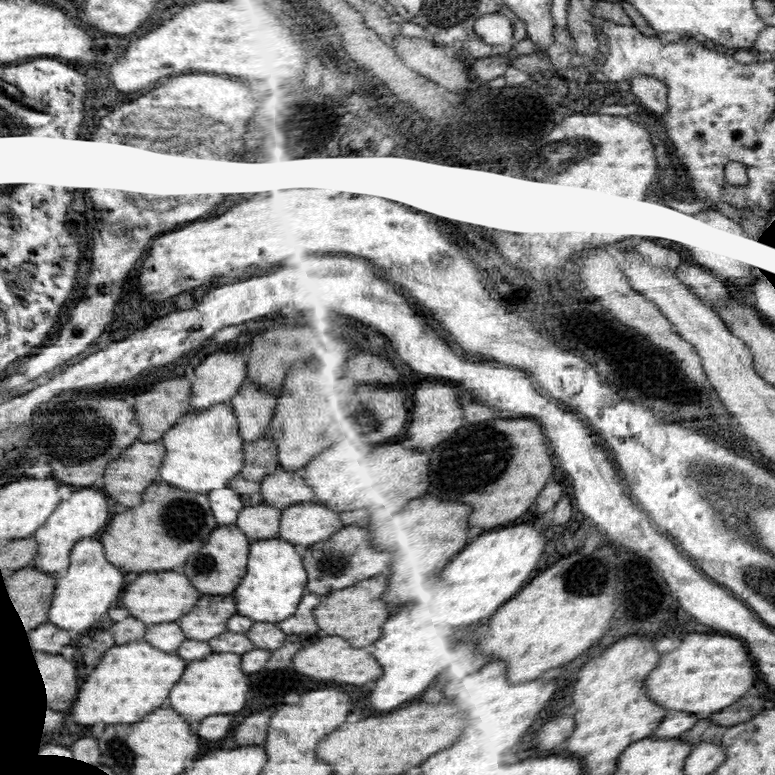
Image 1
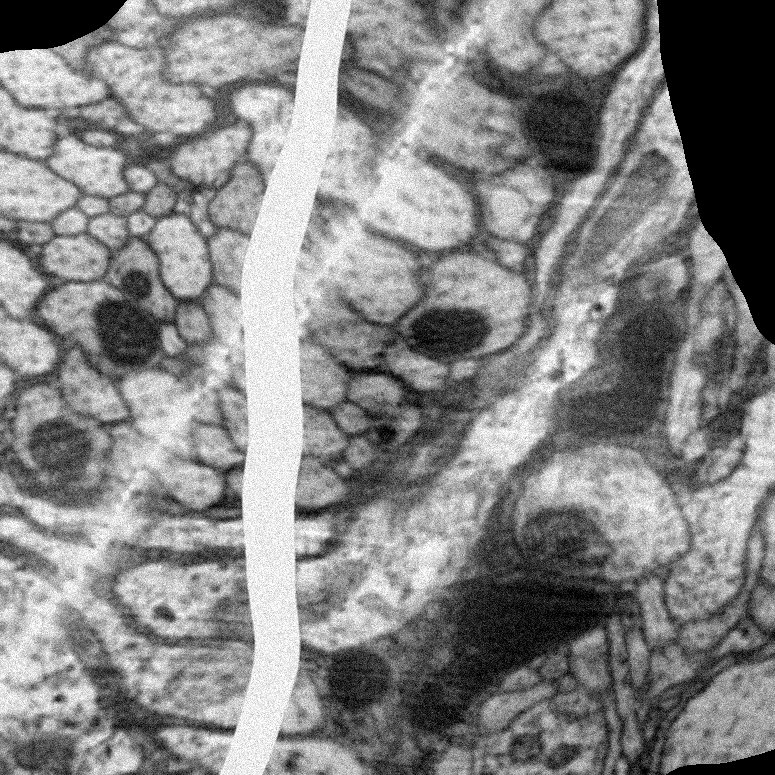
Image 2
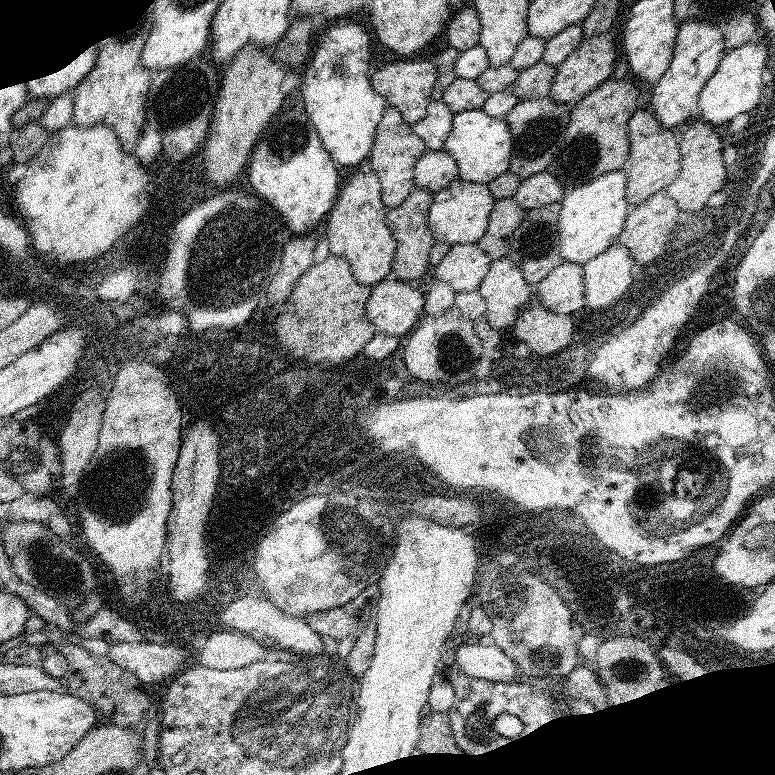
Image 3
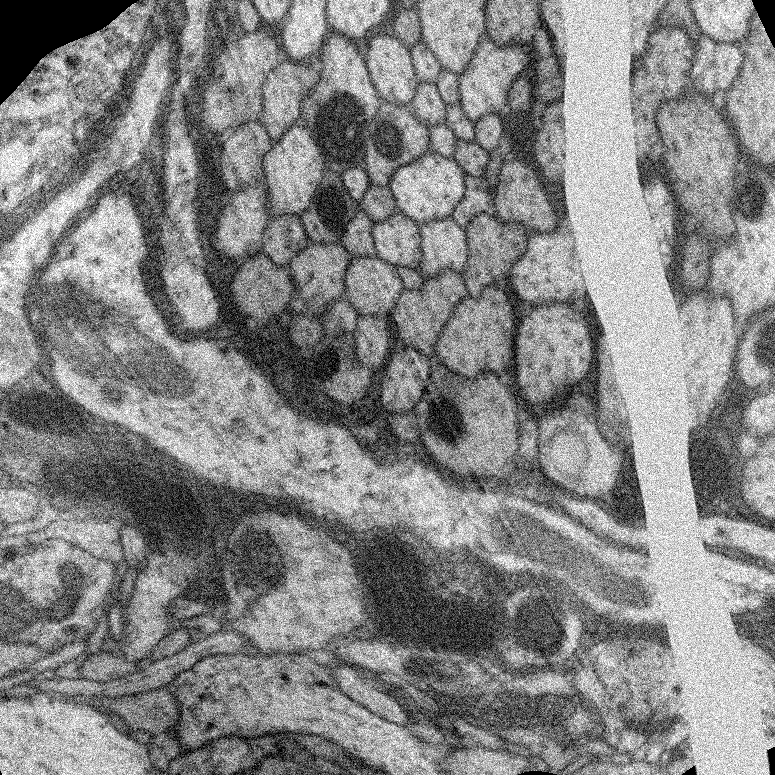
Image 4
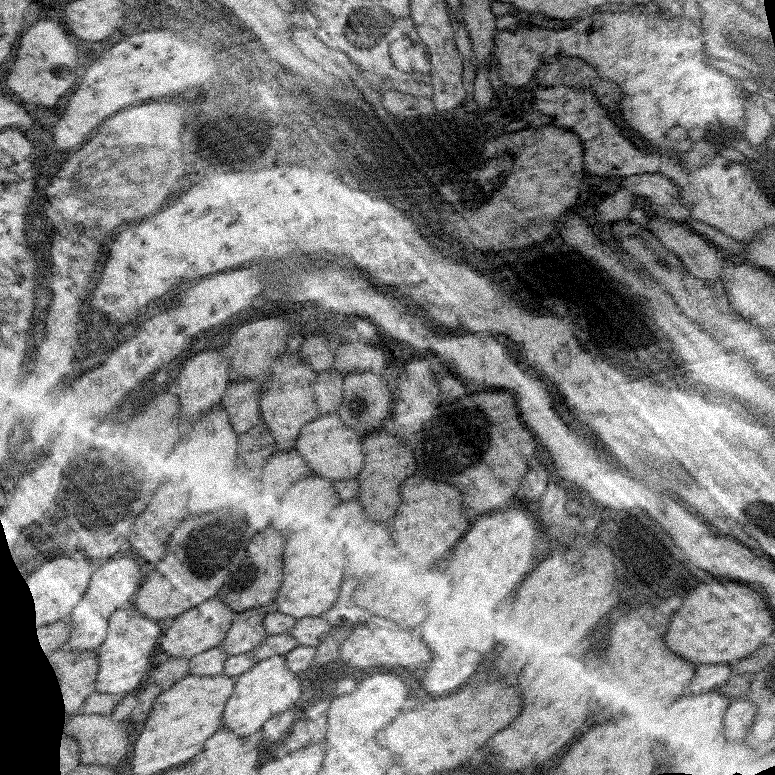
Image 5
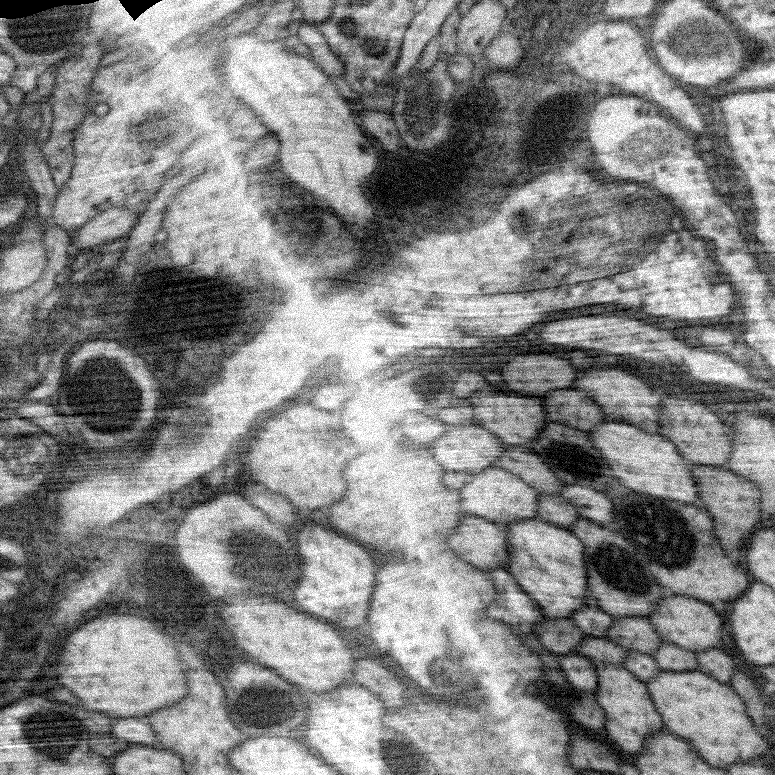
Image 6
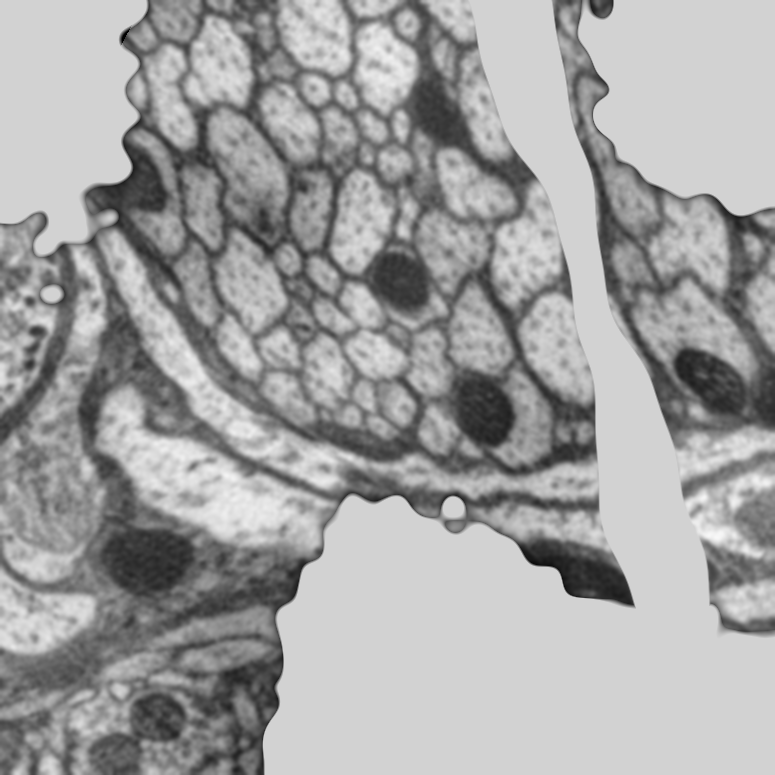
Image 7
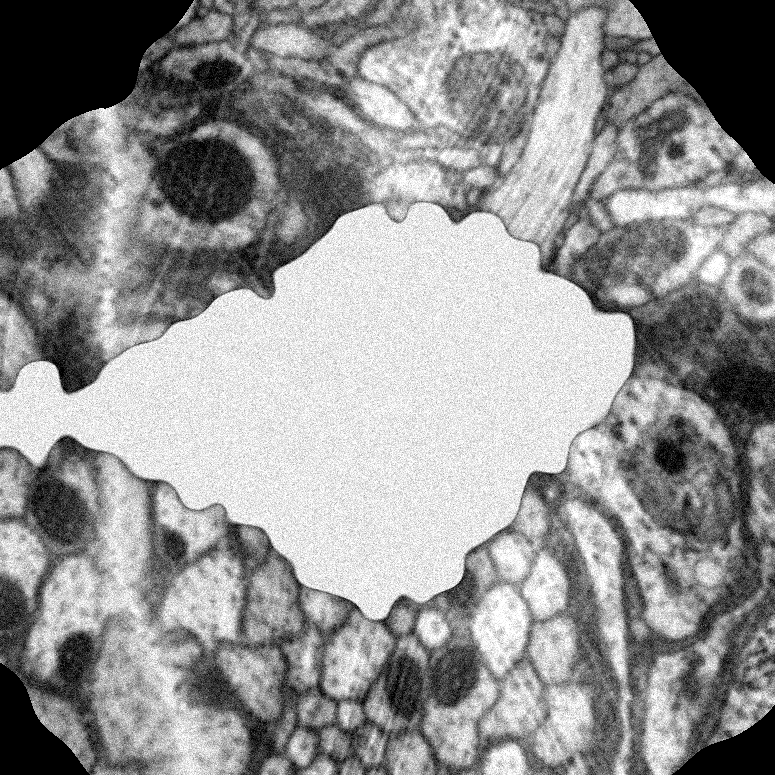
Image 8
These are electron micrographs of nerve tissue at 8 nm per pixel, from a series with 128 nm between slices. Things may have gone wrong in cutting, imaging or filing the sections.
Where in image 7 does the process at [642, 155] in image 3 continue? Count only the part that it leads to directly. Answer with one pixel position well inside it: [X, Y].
[205, 221]

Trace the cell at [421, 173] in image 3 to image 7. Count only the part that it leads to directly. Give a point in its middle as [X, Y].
[406, 291]

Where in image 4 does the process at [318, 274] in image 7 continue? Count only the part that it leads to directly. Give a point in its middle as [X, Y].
[379, 203]

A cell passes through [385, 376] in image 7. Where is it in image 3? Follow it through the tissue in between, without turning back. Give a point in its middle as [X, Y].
[462, 267]

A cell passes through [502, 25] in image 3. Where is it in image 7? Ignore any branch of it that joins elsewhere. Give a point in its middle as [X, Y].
[388, 71]

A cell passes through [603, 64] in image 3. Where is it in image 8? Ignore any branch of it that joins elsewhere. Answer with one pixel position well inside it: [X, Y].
[412, 773]

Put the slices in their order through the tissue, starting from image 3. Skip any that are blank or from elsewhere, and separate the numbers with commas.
3, 8, 6, 4, 2, 5, 1, 7

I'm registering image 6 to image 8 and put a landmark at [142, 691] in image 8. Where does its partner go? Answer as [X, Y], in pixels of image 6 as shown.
[480, 743]

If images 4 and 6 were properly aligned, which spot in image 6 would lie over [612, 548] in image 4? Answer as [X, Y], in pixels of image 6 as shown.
[129, 508]

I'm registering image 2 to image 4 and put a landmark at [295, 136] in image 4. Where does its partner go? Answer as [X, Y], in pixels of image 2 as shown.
[117, 386]

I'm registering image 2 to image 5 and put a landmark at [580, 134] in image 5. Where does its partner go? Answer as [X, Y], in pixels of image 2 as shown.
[702, 544]

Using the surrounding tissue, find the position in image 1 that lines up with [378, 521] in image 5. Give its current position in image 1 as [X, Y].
[367, 558]

